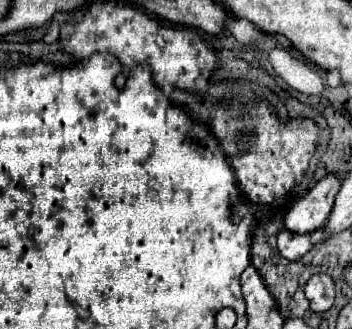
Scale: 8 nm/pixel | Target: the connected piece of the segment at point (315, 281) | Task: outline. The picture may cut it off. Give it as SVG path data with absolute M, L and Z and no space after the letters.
M326 274L312 276L306 284L306 296L314 312L326 312L334 304L334 282Z

